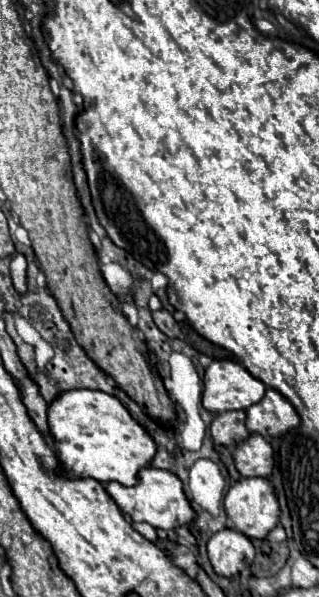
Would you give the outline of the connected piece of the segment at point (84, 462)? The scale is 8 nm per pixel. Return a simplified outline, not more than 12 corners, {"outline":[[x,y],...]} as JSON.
{"outline":[[101,390],[47,410],[57,474],[137,484],[155,442]]}

